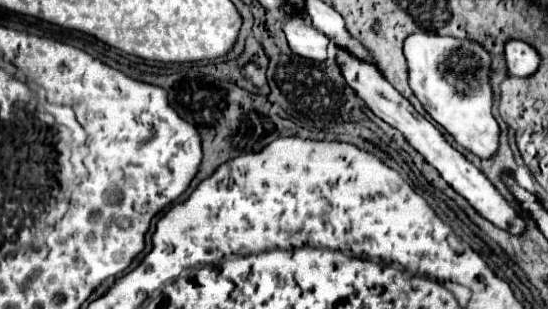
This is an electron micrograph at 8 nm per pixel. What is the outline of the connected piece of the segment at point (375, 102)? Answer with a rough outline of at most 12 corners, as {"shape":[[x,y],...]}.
{"shape":[[337,46],[367,108],[431,162],[483,218],[519,234],[525,220],[385,78]]}

